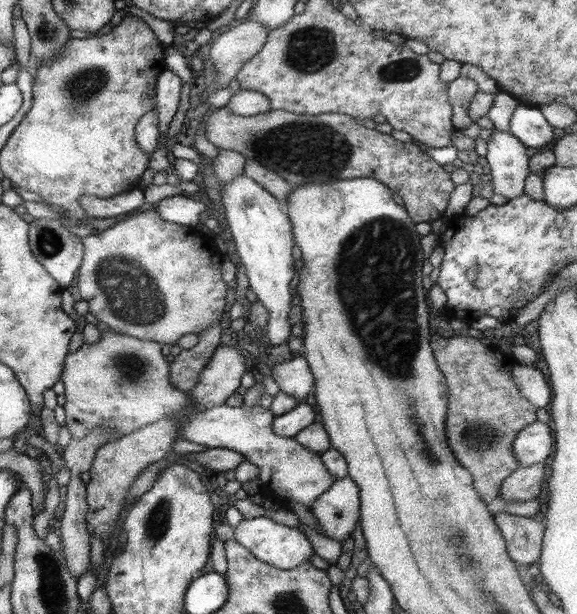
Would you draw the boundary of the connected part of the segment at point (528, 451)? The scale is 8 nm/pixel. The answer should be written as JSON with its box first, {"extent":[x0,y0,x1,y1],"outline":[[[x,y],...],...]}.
{"extent":[512,421,553,468],"outline":[[[539,421],[525,426],[512,441],[512,448],[521,468],[543,463],[553,449],[551,429]]]}

